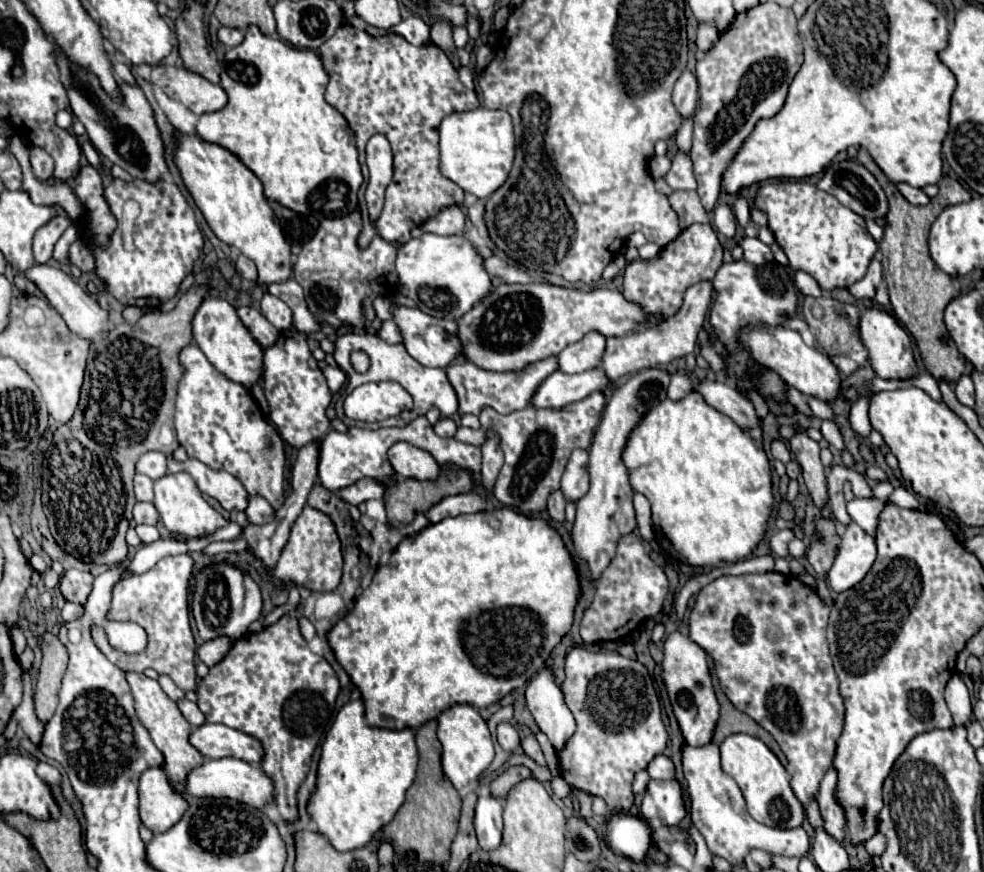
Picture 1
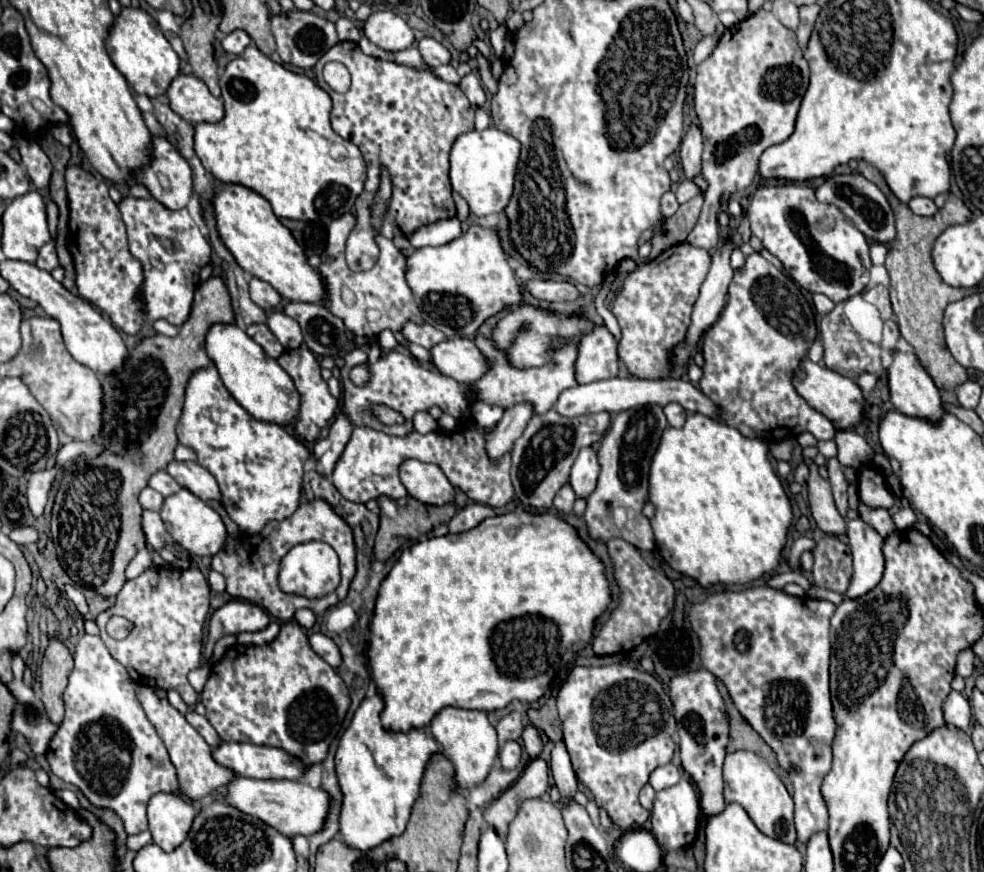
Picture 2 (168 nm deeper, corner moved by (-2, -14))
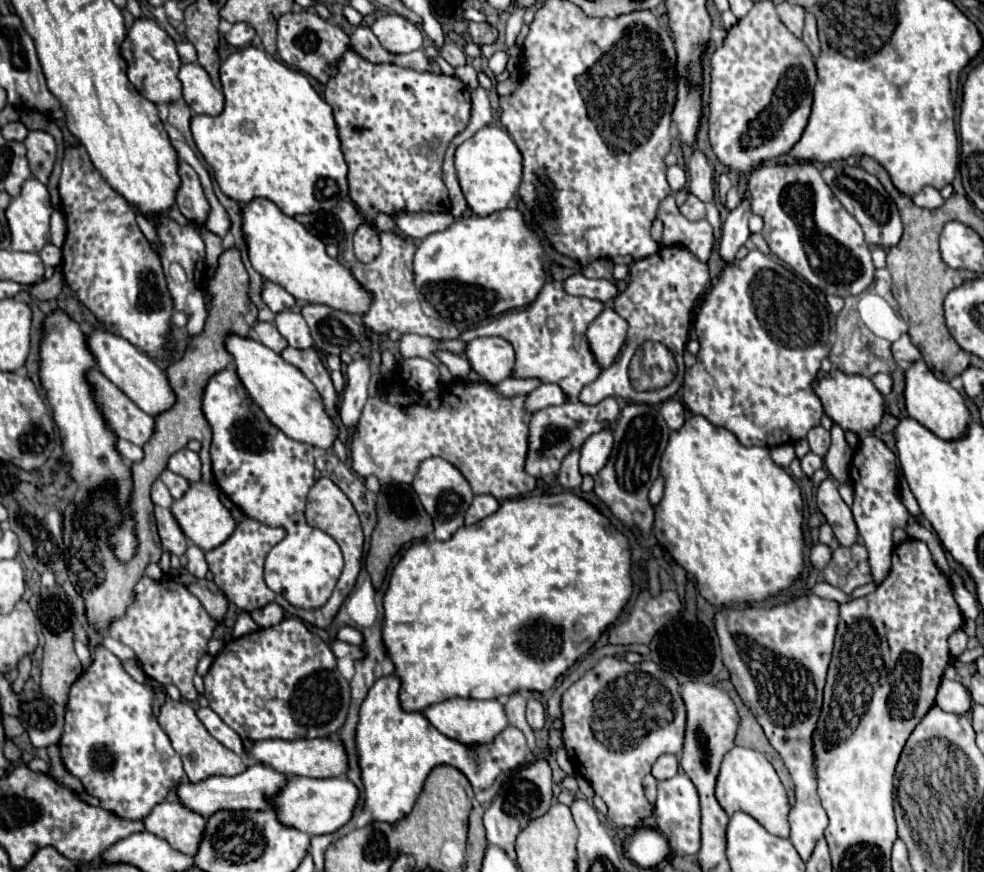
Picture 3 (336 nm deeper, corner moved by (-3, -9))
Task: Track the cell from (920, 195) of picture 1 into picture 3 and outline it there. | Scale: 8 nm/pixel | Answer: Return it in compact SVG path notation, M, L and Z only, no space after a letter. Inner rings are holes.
M932 186L922 188L912 200L914 200L916 206L928 208L928 210L936 210L936 208L940 208L944 204L944 198L940 196L940 192L936 188L932 188Z

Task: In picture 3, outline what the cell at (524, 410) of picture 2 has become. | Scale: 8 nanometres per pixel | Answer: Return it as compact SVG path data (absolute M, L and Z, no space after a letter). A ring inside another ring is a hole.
M542 384L538 390L528 394L526 410L528 412L538 412L538 410L548 408L552 404L564 404L564 402L566 402L566 394L564 394L564 390L560 390L560 386Z

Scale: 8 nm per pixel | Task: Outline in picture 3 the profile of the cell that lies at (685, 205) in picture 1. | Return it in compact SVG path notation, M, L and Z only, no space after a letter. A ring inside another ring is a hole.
M688 194L688 198L686 198L686 202L684 202L684 206L680 208L680 212L688 218L688 220L702 220L702 218L706 218L706 206L704 206L704 202L700 202L696 196L692 196L692 194Z

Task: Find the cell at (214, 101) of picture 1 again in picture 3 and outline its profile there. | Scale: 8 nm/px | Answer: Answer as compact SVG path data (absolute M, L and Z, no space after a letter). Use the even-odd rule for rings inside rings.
M182 64L178 74L184 86L184 100L196 114L216 116L224 108L224 94L210 82L208 72L200 64Z

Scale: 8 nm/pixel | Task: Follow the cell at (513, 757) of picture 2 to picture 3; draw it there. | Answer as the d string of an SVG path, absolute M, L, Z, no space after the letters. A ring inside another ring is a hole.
M396 674L382 676L372 686L362 708L356 732L356 744L360 748L360 770L364 782L364 804L372 810L374 820L398 822L414 806L422 784L430 770L440 764L458 768L474 788L484 790L506 770L514 770L524 764L526 738L522 730L508 726L490 744L466 746L444 734L440 734L422 712L406 712L400 704L400 678Z

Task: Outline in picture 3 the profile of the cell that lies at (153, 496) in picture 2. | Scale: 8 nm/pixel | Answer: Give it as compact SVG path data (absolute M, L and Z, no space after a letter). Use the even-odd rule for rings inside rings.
M156 480L154 486L152 486L152 502L158 504L158 506L162 506L162 508L170 508L172 502L174 502L174 498L170 496L170 490L160 480Z

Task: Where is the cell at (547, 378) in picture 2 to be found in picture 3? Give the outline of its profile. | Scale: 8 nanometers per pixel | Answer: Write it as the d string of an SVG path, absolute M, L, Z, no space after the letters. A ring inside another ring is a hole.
M550 280L542 288L538 300L534 304L530 304L528 308L524 308L520 312L510 312L506 316L500 316L486 326L464 332L462 336L464 338L500 336L500 338L508 340L516 350L514 378L540 378L542 382L554 382L554 384L560 384L560 388L570 398L578 398L580 390L586 384L594 382L598 378L598 374L602 372L602 368L598 366L598 362L596 362L596 358L590 350L588 338L586 338L586 330L588 330L590 322L602 310L604 310L604 302L564 294L562 280L558 280L558 282ZM548 316L556 318L556 322L558 322L556 332L550 332L546 328Z

